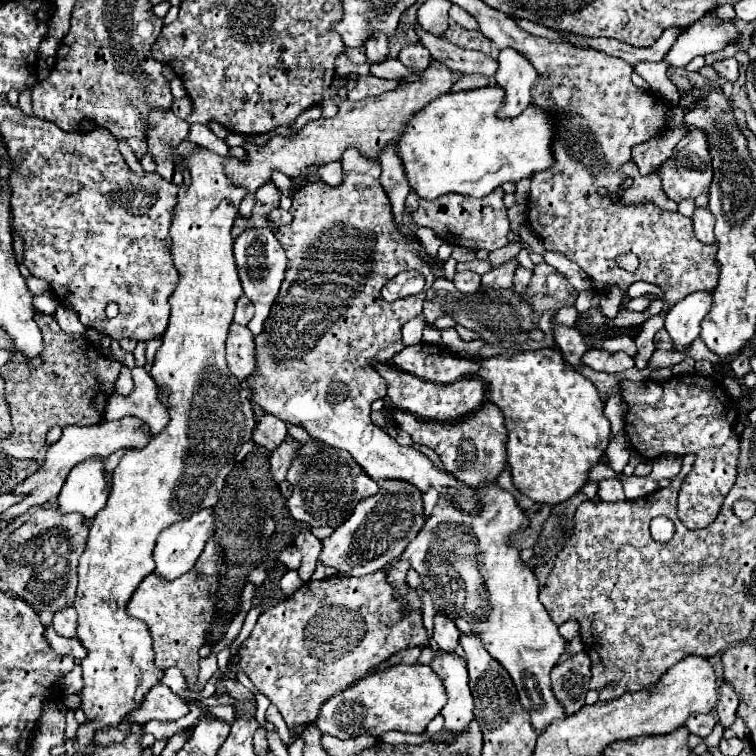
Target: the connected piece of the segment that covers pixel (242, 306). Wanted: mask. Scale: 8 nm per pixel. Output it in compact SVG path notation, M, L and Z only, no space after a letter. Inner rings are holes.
M242 295L242 297L238 299L238 305L236 305L234 321L240 323L240 325L246 325L246 323L250 323L252 315L254 315L254 305L252 305L252 303Z

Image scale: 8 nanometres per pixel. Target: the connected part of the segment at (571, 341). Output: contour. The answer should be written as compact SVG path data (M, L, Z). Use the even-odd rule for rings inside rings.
M552 321L552 333L554 333L554 341L560 347L562 357L570 363L570 365L580 365L582 355L590 349L588 341L582 337L582 333L576 327L568 327L568 325L560 325Z

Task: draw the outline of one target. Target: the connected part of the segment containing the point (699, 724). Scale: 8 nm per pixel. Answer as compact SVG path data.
M698 713L698 715L690 715L690 719L686 719L684 723L688 727L690 733L706 737L714 725L716 725L716 715L714 713Z

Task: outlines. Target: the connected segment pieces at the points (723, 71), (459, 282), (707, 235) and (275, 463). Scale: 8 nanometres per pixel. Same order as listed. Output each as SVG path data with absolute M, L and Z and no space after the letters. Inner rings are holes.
M734 57L730 59L722 59L722 61L714 61L712 65L722 77L726 77L728 81L736 81L738 79L738 61Z
M458 271L452 281L462 293L474 293L480 289L480 275L476 271Z
M698 209L694 211L692 215L692 221L694 221L694 233L696 237L706 243L706 245L714 245L716 239L714 239L714 217L708 209Z
M286 435L286 439L272 451L272 455L270 455L270 473L272 473L272 479L274 479L276 485L286 481L286 473L290 469L292 459L298 453L298 449L300 449L300 443L294 437Z

